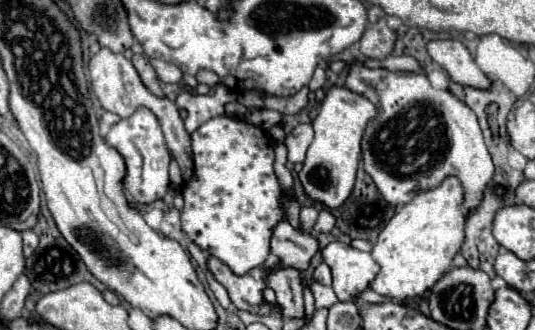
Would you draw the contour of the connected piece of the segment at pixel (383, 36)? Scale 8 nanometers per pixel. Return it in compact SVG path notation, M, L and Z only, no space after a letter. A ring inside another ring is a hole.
M380 18L376 24L370 24L360 40L360 52L366 58L384 60L392 54L396 44L396 30L388 28L386 18Z

